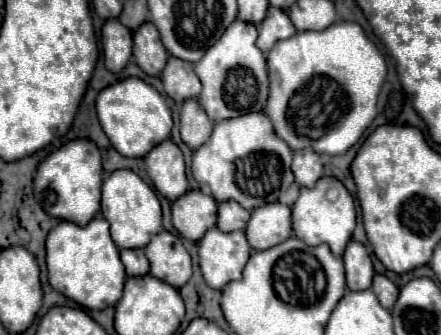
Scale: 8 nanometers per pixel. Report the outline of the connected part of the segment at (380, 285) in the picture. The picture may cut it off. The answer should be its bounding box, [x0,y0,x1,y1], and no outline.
[371,274,399,310]

